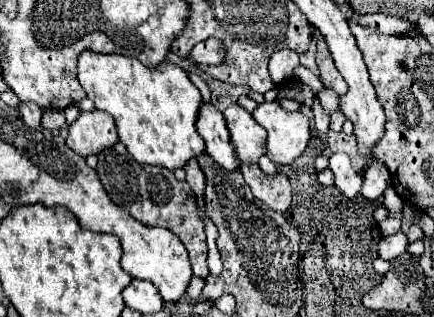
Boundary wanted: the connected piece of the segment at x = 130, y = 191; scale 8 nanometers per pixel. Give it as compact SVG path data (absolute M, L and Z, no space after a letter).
M116 143L114 147L110 147L110 149L102 151L102 155L98 155L98 177L100 177L108 197L116 205L124 207L134 219L138 219L146 225L166 227L174 235L178 235L178 239L184 243L184 247L190 255L194 277L206 279L210 275L208 265L206 265L208 247L206 247L205 225L196 215L196 209L186 207L190 197L194 199L190 185L182 185L180 181L176 181L174 173L168 169L156 167L156 165L140 165L138 161L132 159L132 155L126 151L126 147L122 143Z

